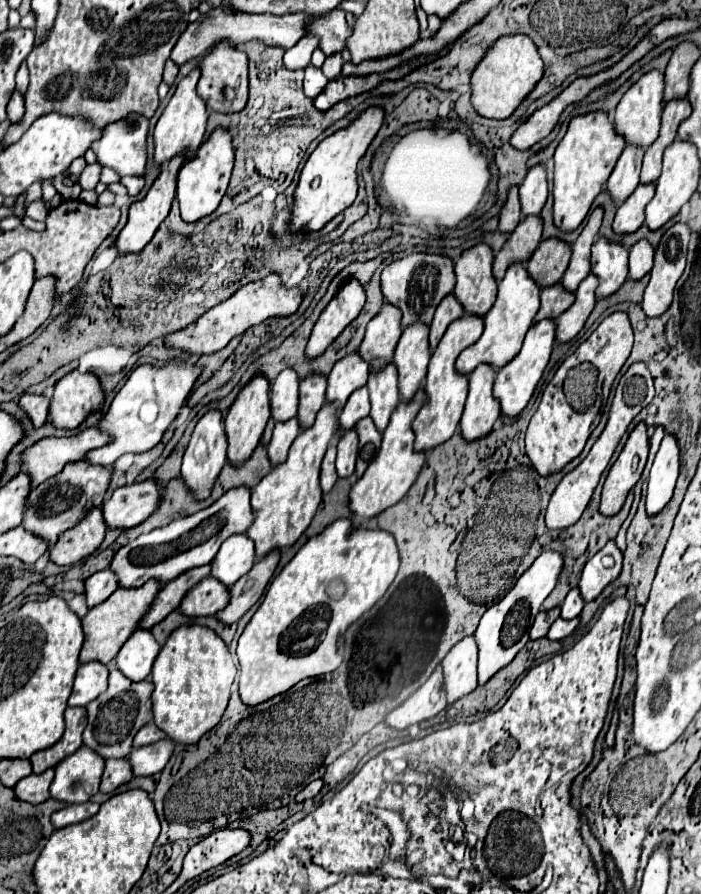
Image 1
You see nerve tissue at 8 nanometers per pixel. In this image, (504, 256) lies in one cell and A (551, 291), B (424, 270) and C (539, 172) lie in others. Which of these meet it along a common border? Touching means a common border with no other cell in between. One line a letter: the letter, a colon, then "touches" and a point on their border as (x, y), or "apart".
A: apart
B: apart
C: touches (531, 215)

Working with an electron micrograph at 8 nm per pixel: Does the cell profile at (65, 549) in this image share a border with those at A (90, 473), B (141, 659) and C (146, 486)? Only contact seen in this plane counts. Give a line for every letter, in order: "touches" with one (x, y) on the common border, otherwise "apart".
A: touches (74, 524)
B: apart
C: touches (102, 517)

